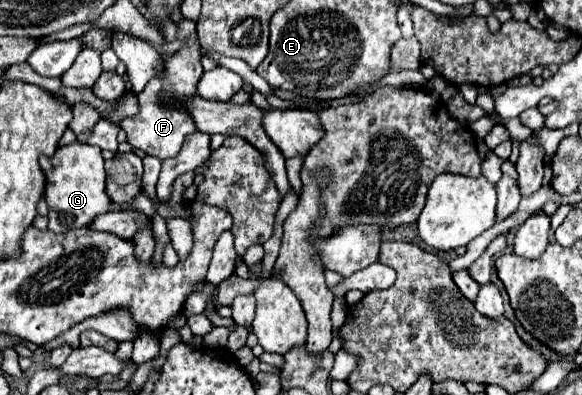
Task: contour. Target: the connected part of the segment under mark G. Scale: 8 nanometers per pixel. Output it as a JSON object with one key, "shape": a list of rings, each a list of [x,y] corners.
{"shape":[[[70,143],[58,147],[48,165],[46,173],[46,203],[50,207],[48,229],[54,233],[66,233],[72,227],[90,227],[94,217],[110,211],[110,197],[106,195],[106,169],[98,147],[84,143]]]}

